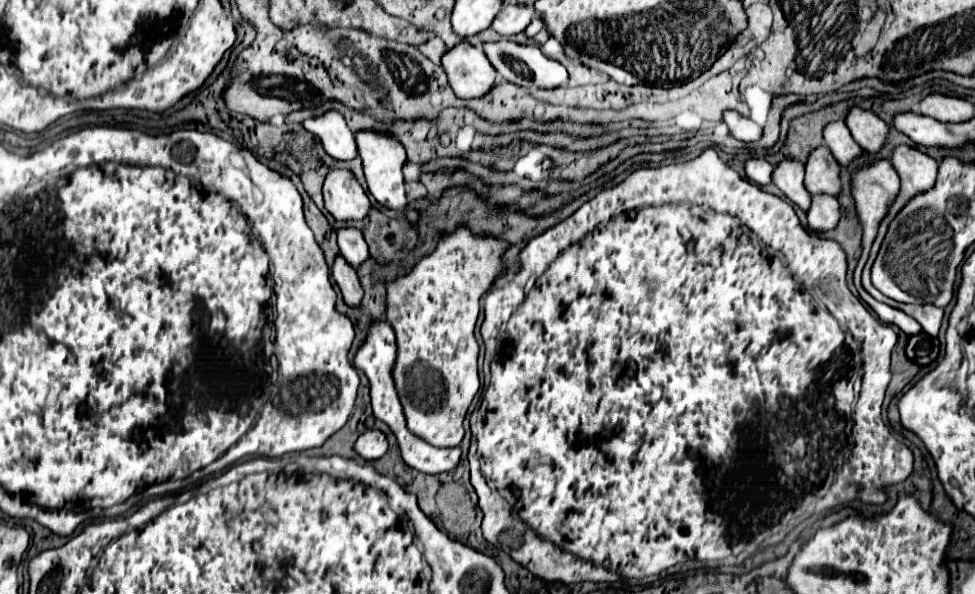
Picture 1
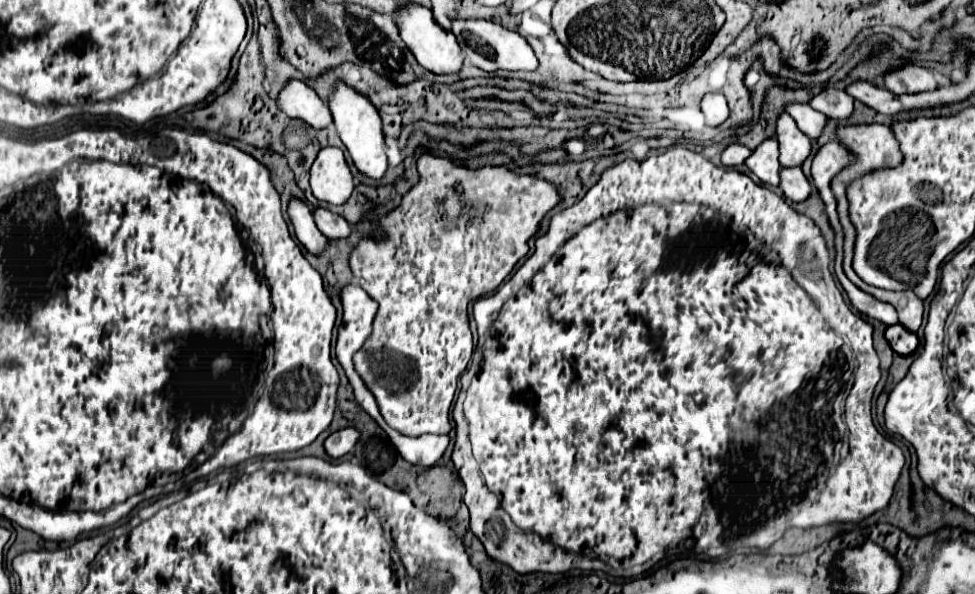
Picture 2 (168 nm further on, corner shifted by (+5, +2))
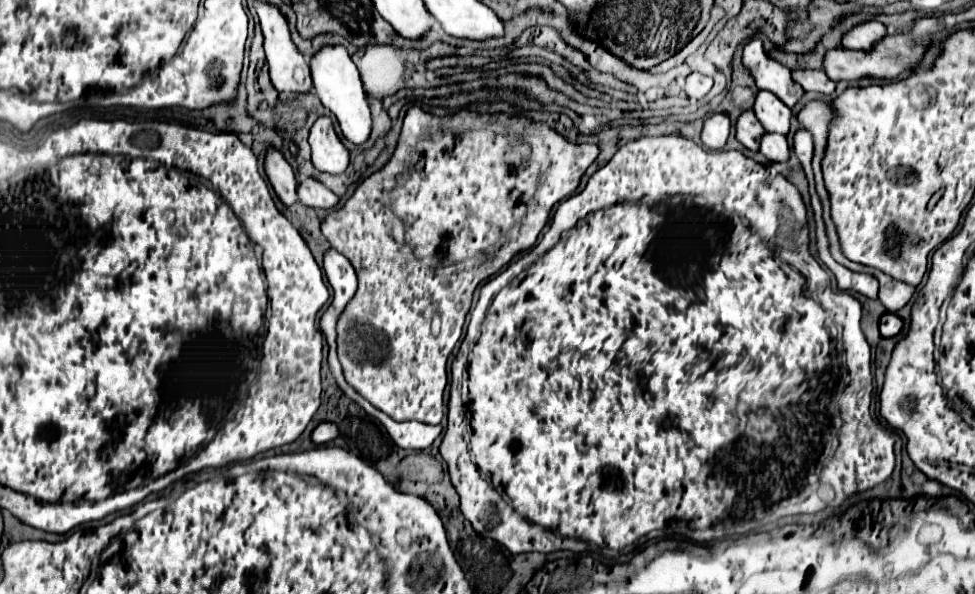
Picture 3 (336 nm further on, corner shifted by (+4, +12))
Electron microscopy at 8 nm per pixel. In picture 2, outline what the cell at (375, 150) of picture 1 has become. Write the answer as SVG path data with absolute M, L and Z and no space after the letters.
M338 80L334 84L334 90L330 92L328 98L328 108L332 112L332 120L334 120L334 128L340 136L340 140L344 142L346 150L352 156L354 166L368 174L374 180L380 180L386 174L386 148L384 148L384 132L382 132L382 120L376 112L376 108L372 106L372 102L362 96L360 92L356 92L354 88L350 88L348 84L344 84L342 80Z

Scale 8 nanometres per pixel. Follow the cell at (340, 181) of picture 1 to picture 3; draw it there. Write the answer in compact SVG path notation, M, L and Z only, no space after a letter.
M327 116L319 118L309 134L309 144L313 152L313 166L319 172L327 174L343 174L349 166L349 152L341 144L339 136L335 134L335 128Z

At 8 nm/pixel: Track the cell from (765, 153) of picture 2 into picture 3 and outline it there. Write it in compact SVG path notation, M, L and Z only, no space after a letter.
M743 112L737 120L737 140L749 148L751 152L759 152L759 144L761 144L761 138L765 136L767 132L763 130L763 126L759 126L759 120L755 118L753 112Z

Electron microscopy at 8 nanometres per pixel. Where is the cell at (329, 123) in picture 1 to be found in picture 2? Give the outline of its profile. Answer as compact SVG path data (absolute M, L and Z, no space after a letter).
M288 80L276 102L286 116L304 120L314 128L326 128L332 124L328 104L322 102L318 94L302 80Z

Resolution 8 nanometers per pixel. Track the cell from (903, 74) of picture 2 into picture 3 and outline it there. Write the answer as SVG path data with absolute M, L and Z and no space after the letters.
M865 22L865 24L855 26L843 38L843 46L849 48L849 50L867 50L867 52L871 52L887 34L889 32L881 22Z

